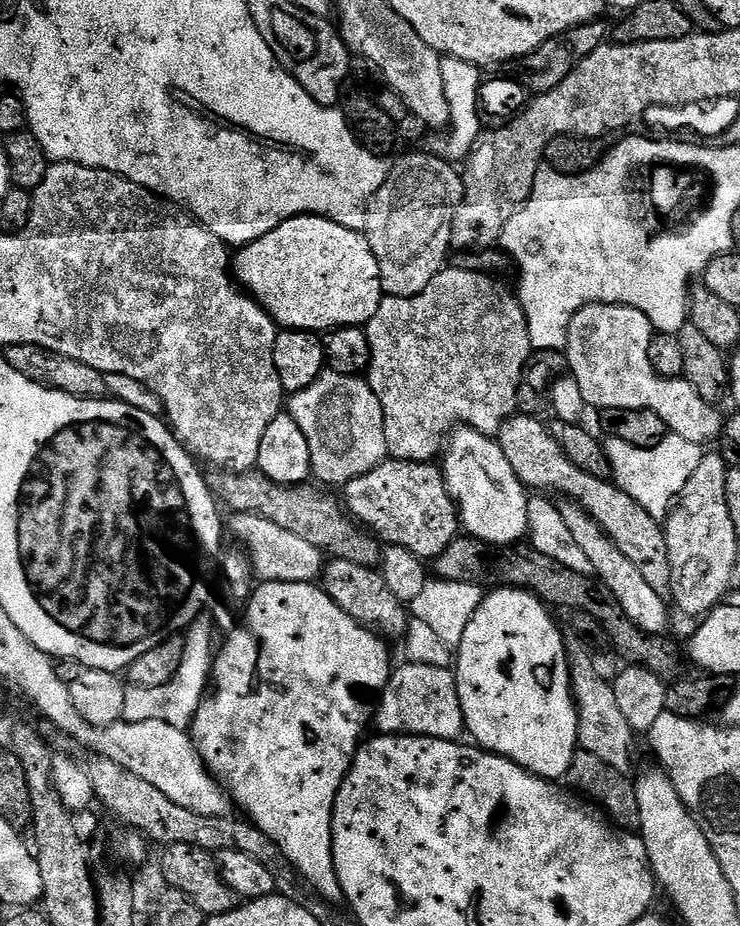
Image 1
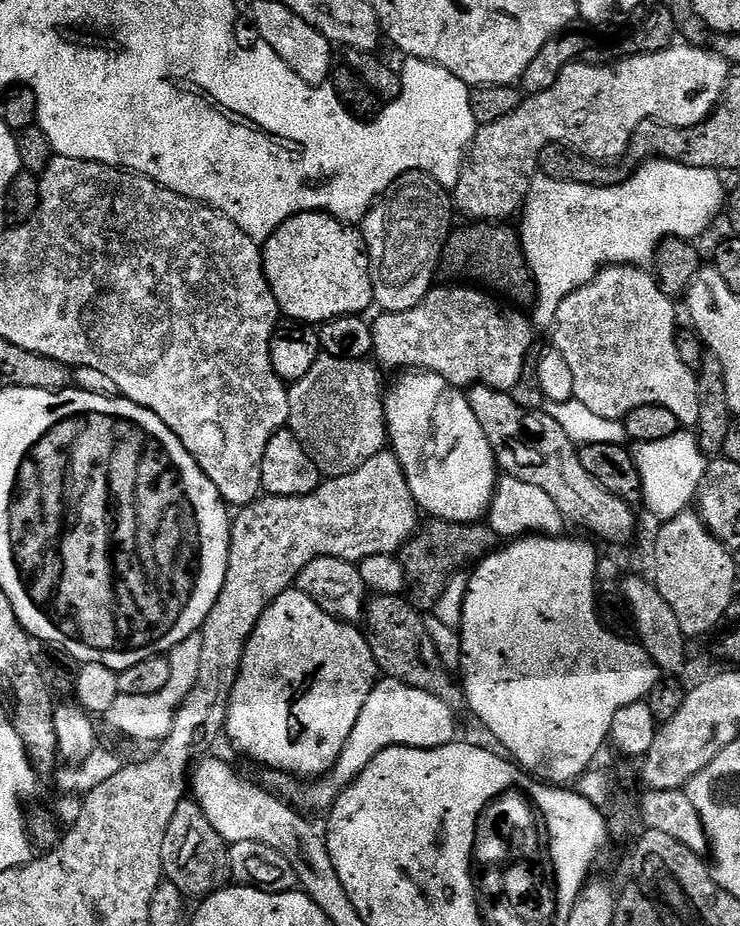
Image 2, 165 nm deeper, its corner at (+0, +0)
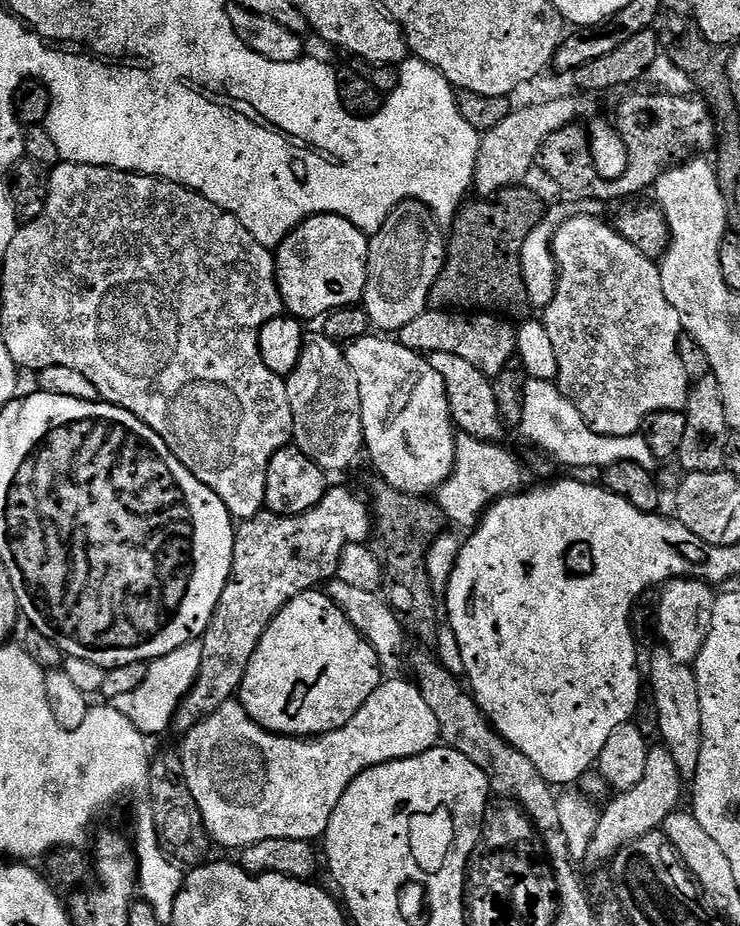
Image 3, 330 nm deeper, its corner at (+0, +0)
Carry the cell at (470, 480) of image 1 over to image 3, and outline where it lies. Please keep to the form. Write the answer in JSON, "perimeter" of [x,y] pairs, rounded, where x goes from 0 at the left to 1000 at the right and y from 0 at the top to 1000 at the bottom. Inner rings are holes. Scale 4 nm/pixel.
{"perimeter":[[[499,361],[488,367],[477,367],[469,373],[468,383],[478,400],[478,408],[484,408],[484,425],[489,430],[489,464],[495,492],[497,488],[504,503],[514,509],[509,510],[512,517],[549,533],[578,536],[588,532],[603,521],[603,516],[609,514],[616,502],[619,470],[611,456],[597,404],[586,400],[582,388],[554,378],[539,366],[520,365],[514,361]]]}

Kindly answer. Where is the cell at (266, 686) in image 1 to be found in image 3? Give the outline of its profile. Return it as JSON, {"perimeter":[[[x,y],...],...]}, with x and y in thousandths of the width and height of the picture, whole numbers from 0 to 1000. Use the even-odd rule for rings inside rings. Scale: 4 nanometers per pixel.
{"perimeter":[[[438,637],[403,641],[365,672],[322,748],[336,778],[374,795],[420,797],[457,788],[516,737],[514,708]]]}

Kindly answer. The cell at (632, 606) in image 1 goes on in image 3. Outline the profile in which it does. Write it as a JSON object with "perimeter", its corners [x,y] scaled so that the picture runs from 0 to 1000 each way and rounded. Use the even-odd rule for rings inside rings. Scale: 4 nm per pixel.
{"perimeter":[[[892,698],[881,708],[881,718],[873,721],[873,730],[881,733],[878,746],[889,762],[889,795],[916,827],[920,839],[939,839],[943,819],[949,814],[949,758],[943,758],[943,737],[939,725],[931,718],[916,715],[911,706]]]}

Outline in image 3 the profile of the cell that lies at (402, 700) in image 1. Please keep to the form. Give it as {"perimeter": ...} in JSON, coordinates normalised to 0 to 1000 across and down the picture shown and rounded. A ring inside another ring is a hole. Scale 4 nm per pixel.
{"perimeter":[[[535,732],[520,733],[508,742],[505,749],[500,749],[500,754],[495,754],[495,758],[486,763],[484,771],[478,771],[478,775],[473,775],[473,780],[468,780],[468,784],[462,784],[450,790],[442,790],[438,795],[420,797],[374,795],[372,790],[362,790],[342,778],[336,778],[332,767],[326,762],[323,755],[319,754],[307,756],[304,760],[295,762],[295,767],[289,767],[289,771],[284,771],[277,778],[265,781],[247,796],[249,809],[242,809],[241,825],[249,835],[251,849],[257,849],[257,857],[262,857],[262,866],[268,866],[268,875],[273,879],[276,895],[281,897],[282,904],[291,910],[293,907],[300,915],[319,916],[318,918],[328,918],[343,909],[359,909],[365,905],[392,905],[393,907],[414,907],[418,909],[431,908],[446,888],[446,879],[451,879],[451,870],[457,870],[457,862],[462,862],[462,857],[468,857],[468,849],[473,849],[473,844],[478,844],[478,840],[484,840],[484,836],[489,836],[512,825],[564,816],[591,807],[596,802],[592,775],[586,775],[581,762],[576,762],[576,754],[570,754],[570,749],[562,744],[561,738],[551,735],[550,739],[546,734],[530,733]]]}

